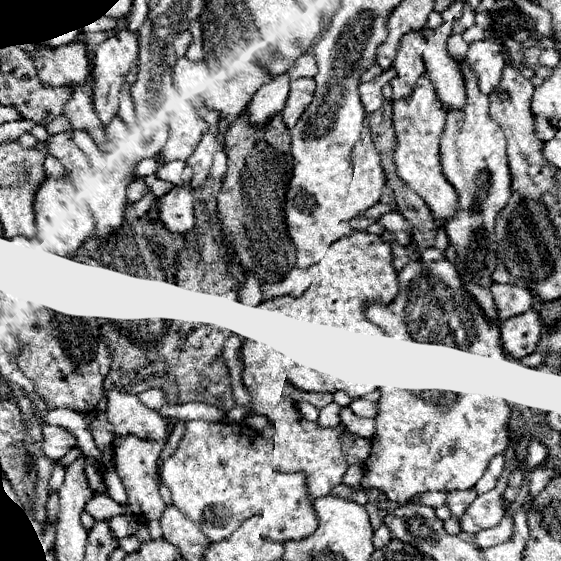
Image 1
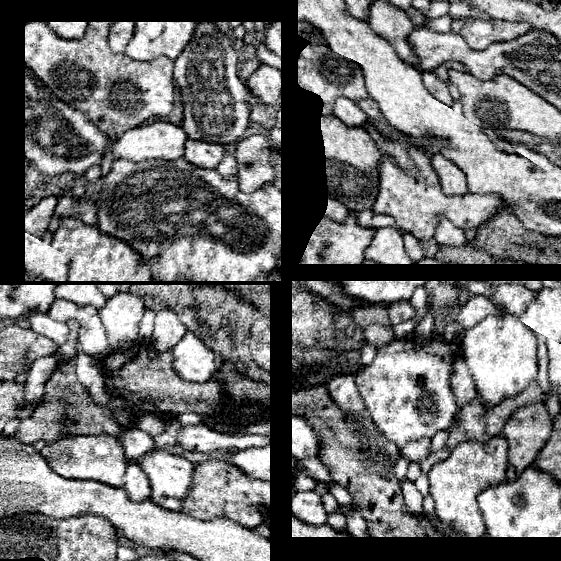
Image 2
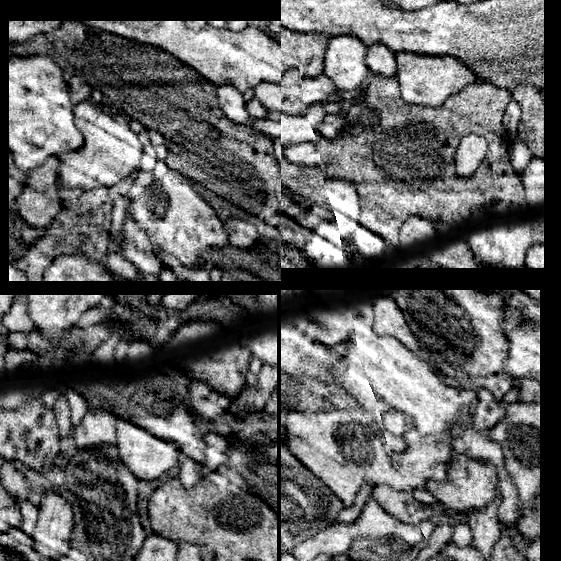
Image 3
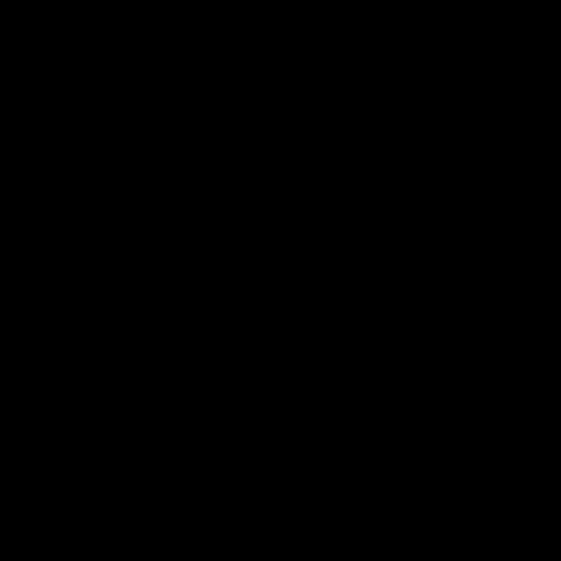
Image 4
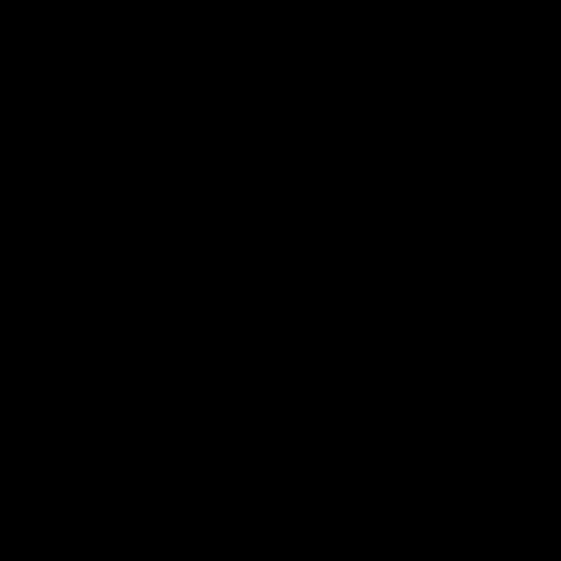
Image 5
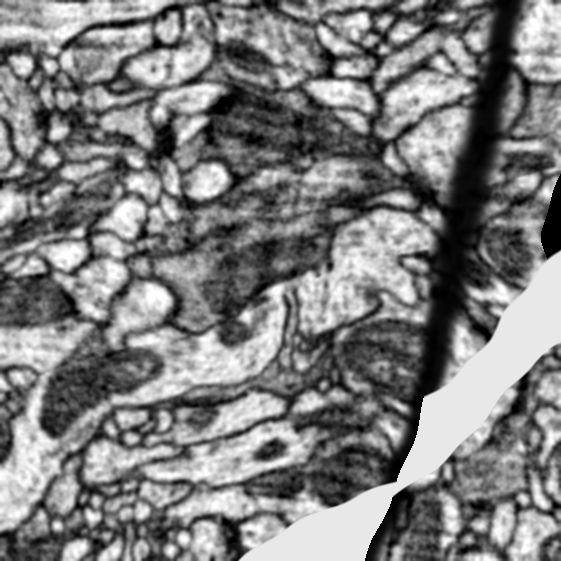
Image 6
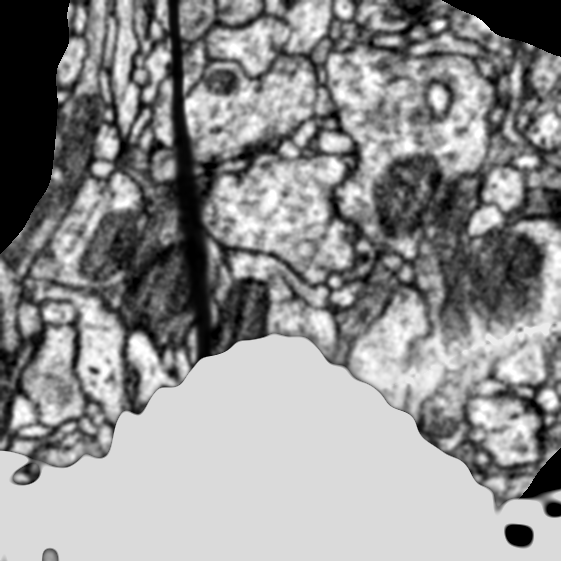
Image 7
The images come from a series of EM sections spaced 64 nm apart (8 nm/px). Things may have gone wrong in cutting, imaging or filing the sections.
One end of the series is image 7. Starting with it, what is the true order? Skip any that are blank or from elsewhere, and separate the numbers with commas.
7, 1, 6, 2, 3

